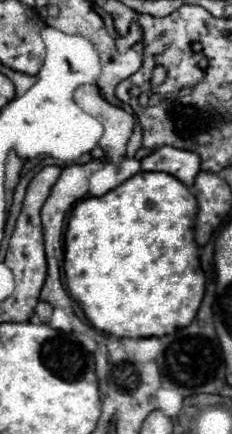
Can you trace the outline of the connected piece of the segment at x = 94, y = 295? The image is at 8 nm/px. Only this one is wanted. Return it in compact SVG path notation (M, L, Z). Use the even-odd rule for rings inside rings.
M138 173L102 197L86 197L80 203L76 203L76 207L68 219L68 227L66 227L66 235L64 235L64 247L66 247L64 273L66 273L66 285L70 289L70 295L80 303L84 315L96 329L100 329L108 335L116 335L116 337L164 337L164 335L170 335L192 323L192 319L196 317L196 311L202 303L202 297L204 297L204 271L200 269L198 247L194 241L196 211L198 211L196 197L190 193L190 189L184 187L184 183L180 183L176 177L164 175L164 173Z

